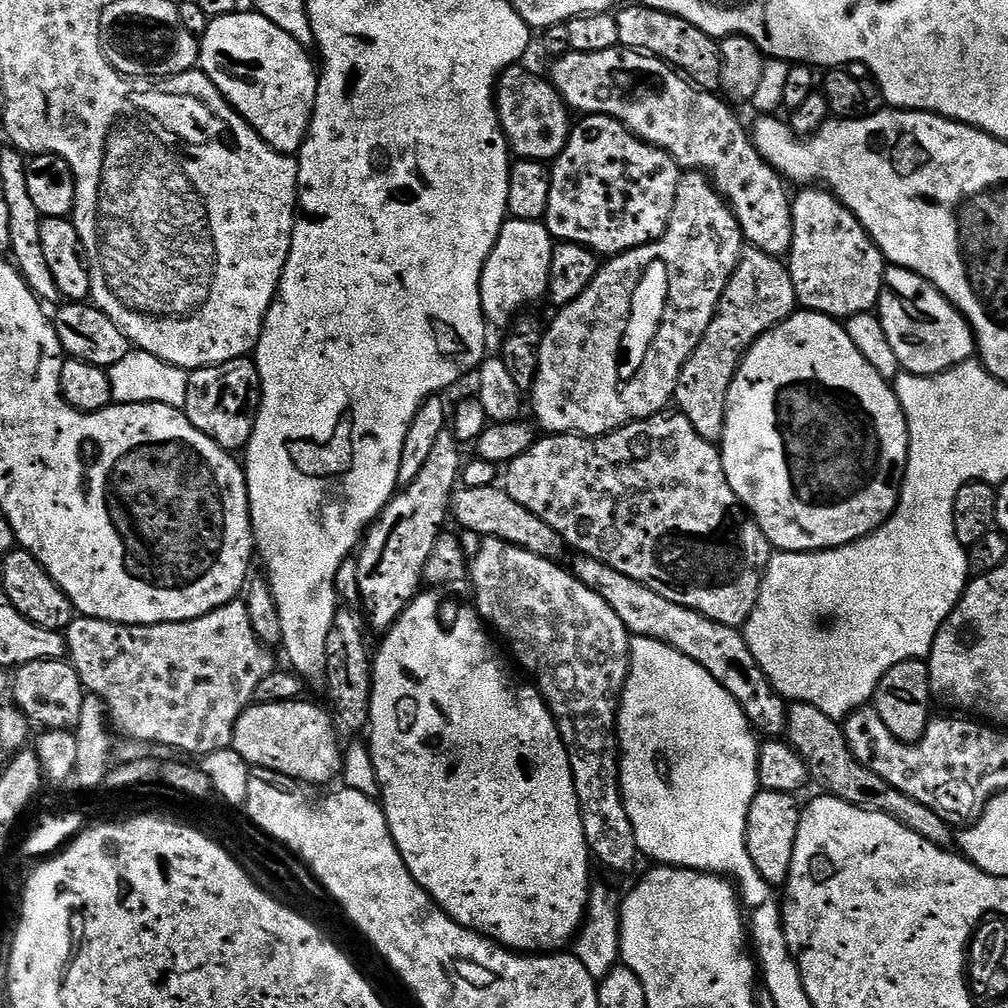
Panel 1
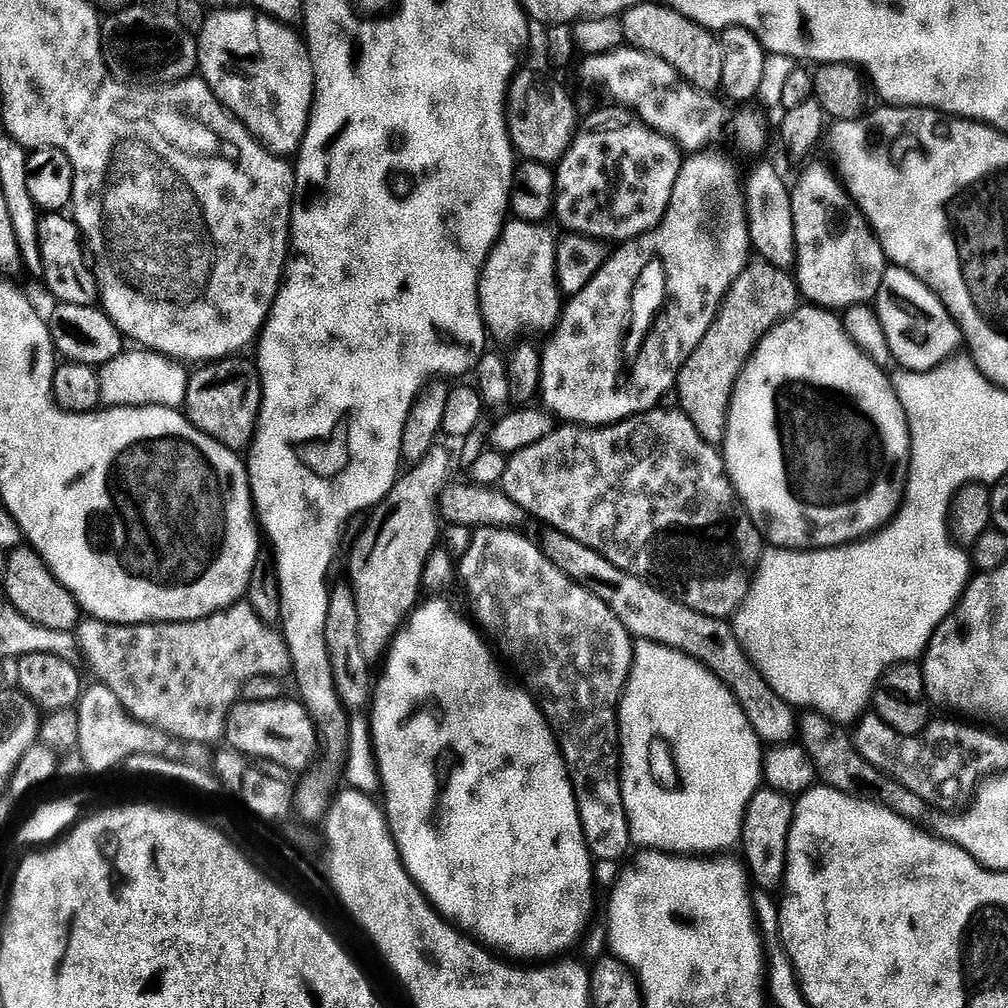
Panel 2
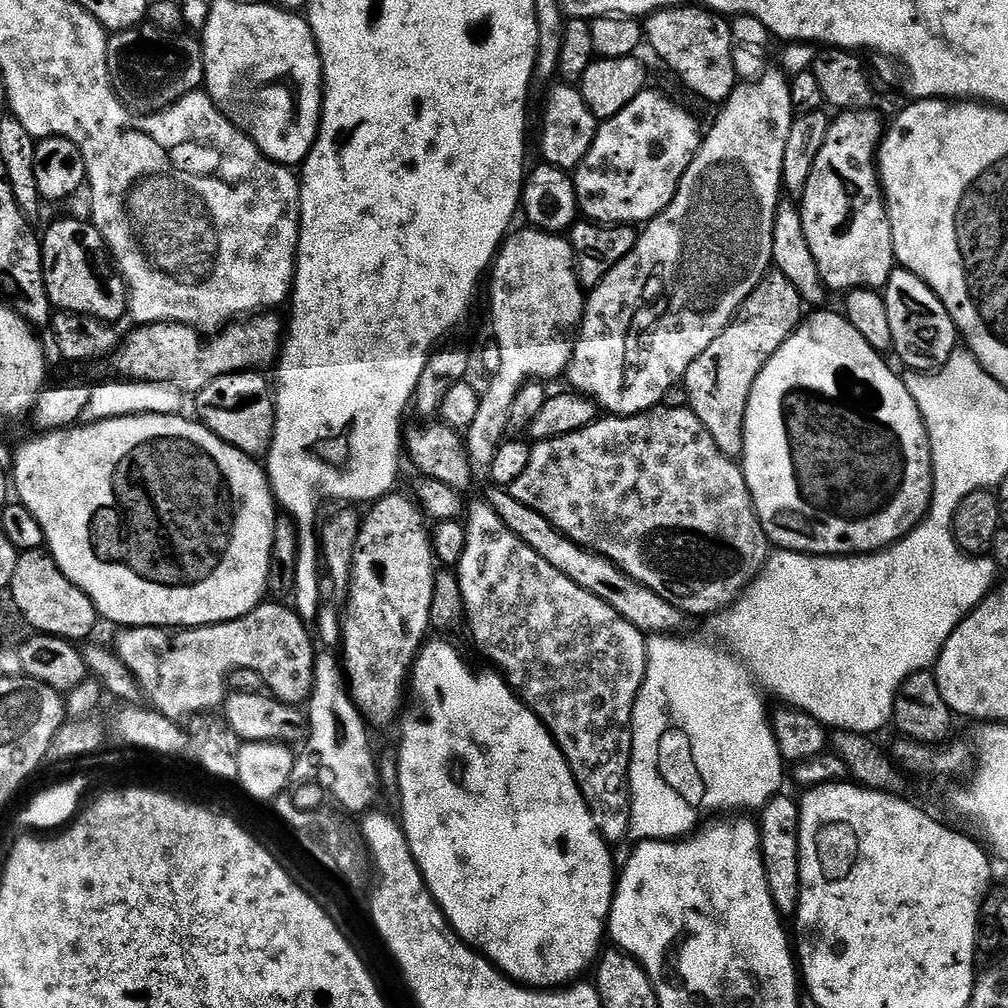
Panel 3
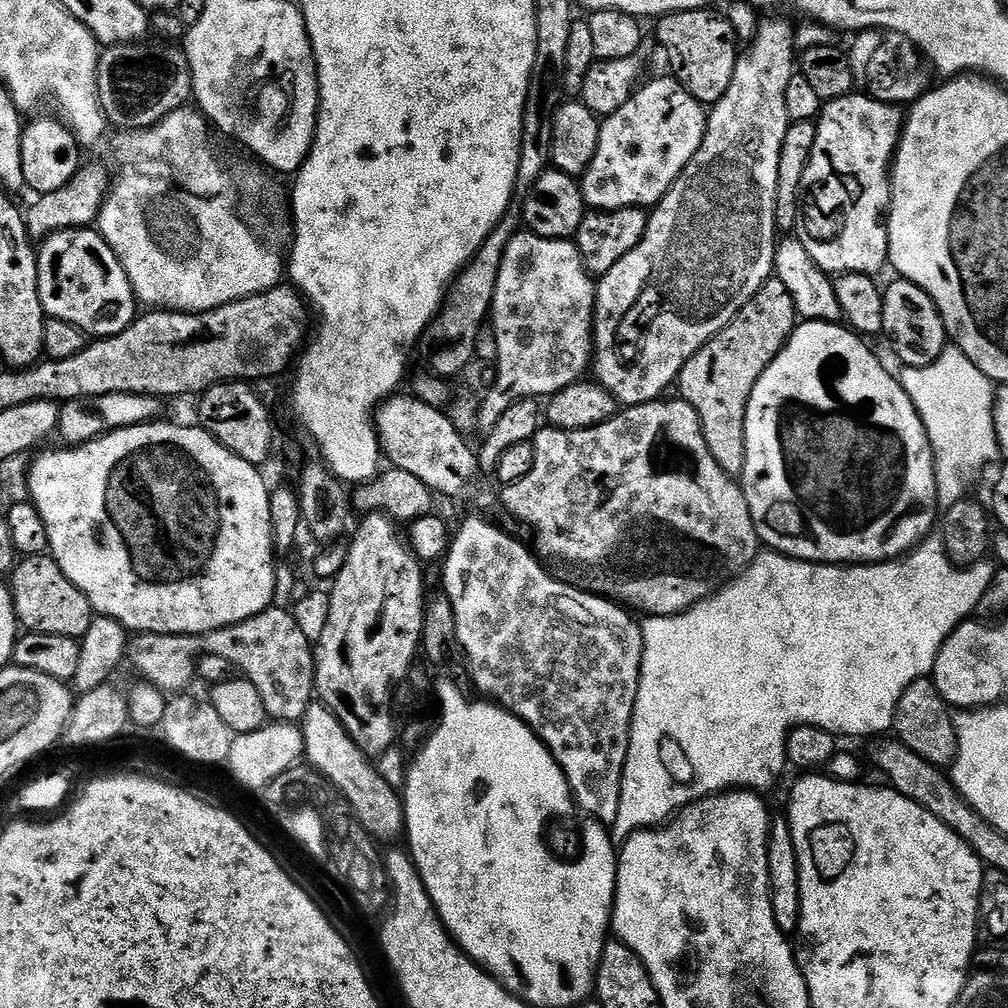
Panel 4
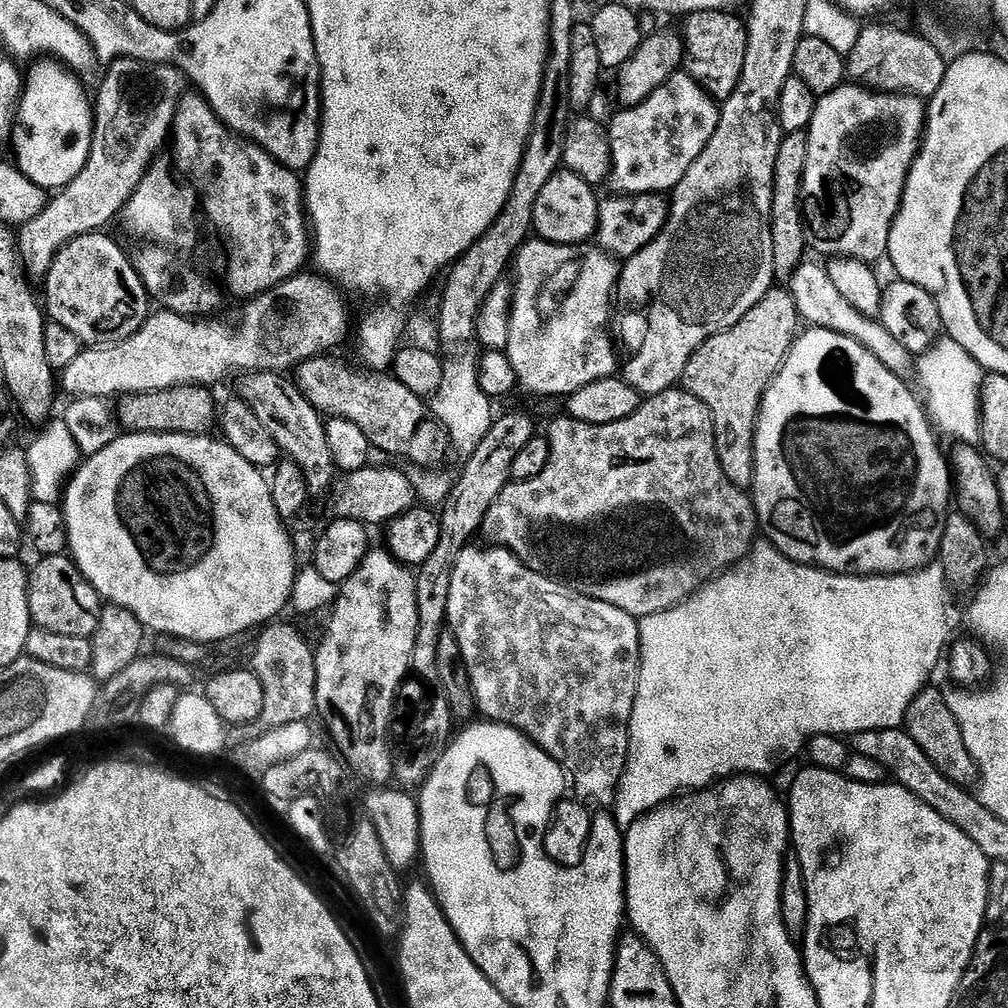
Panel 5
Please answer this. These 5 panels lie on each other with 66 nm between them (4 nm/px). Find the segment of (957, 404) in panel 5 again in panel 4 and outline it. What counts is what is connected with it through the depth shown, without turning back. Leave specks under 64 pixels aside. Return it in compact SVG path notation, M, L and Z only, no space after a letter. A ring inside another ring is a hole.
M958 346L945 347L944 352L930 366L926 368L903 369L902 383L912 399L912 405L924 423L926 434L932 443L932 450L936 453L936 482L938 485L938 500L941 505L951 506L965 499L972 479L983 470L987 464L995 462L1001 455L1000 443L996 437L996 397L993 381L986 373L978 370L974 362L970 362L968 355Z

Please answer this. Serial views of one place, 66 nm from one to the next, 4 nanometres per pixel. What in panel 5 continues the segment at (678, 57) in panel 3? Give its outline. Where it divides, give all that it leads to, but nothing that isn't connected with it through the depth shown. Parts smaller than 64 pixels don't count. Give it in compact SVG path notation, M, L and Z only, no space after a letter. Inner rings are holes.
M731 11L700 12L687 17L682 39L686 53L686 71L699 84L707 88L710 95L723 102L738 86L746 62L748 30L743 19Z

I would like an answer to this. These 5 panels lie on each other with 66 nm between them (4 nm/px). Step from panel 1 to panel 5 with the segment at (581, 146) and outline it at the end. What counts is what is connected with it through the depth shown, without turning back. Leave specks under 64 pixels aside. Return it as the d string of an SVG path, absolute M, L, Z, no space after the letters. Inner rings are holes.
M678 70L650 98L635 106L625 107L612 120L612 129L606 135L611 152L611 183L616 183L616 192L629 196L645 196L651 192L668 194L680 184L680 179L691 168L697 167L700 155L706 150L710 138L720 121L721 105L717 103L703 84L699 84L687 71Z

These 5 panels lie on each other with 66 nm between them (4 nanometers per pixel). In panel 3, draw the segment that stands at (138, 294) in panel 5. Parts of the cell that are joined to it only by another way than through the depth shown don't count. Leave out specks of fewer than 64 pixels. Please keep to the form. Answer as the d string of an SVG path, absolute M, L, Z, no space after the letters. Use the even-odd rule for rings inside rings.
M56 220L42 234L42 251L44 254L44 285L53 309L77 318L113 322L126 316L126 290L121 277L111 267L107 268L78 237L72 233L72 224L68 220Z

